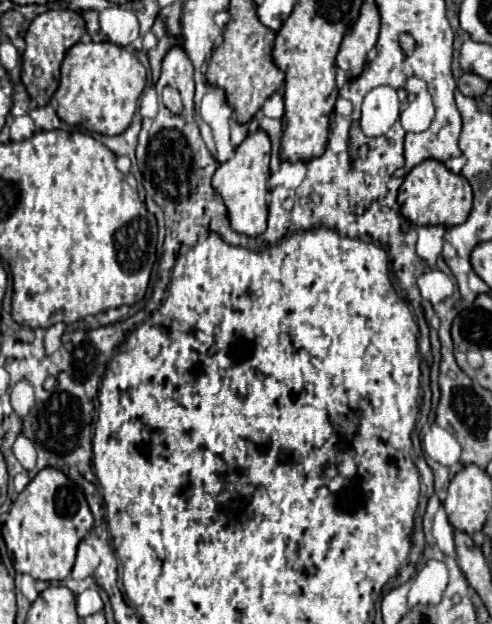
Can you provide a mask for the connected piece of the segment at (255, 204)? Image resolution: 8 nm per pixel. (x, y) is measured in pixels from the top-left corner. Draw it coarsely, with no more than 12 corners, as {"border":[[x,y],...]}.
{"border":[[256,130],[212,178],[232,230],[268,218],[270,138]]}

